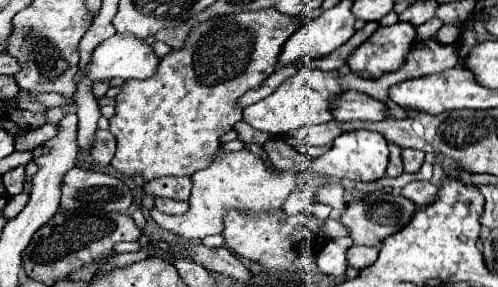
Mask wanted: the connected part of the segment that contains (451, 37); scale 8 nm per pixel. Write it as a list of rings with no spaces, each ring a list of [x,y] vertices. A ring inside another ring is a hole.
[[[447,24],[447,26],[443,26],[443,28],[437,32],[435,38],[437,38],[441,44],[455,44],[455,42],[459,40],[461,32],[463,32],[463,26],[461,26],[461,24]]]

